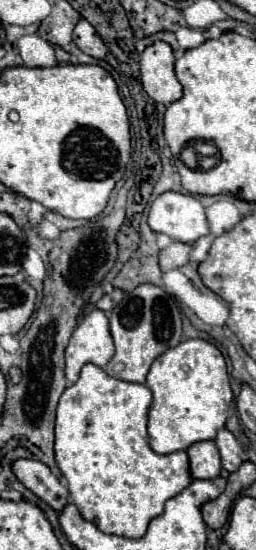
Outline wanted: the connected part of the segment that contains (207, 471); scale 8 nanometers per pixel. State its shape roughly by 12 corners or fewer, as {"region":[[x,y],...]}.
{"region":[[214,441],[188,451],[192,479],[216,479],[222,471]]}

